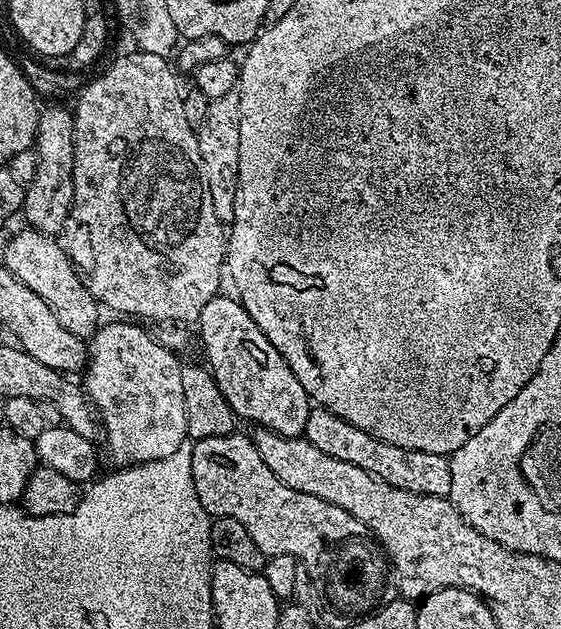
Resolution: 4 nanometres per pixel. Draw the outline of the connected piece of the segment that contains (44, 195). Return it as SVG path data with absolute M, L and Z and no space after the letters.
M49 104L40 111L37 116L37 141L35 153L37 156L37 171L31 181L24 187L25 201L23 203L23 215L32 229L38 230L40 234L50 236L60 235L69 215L69 205L73 203L73 112L65 104Z

